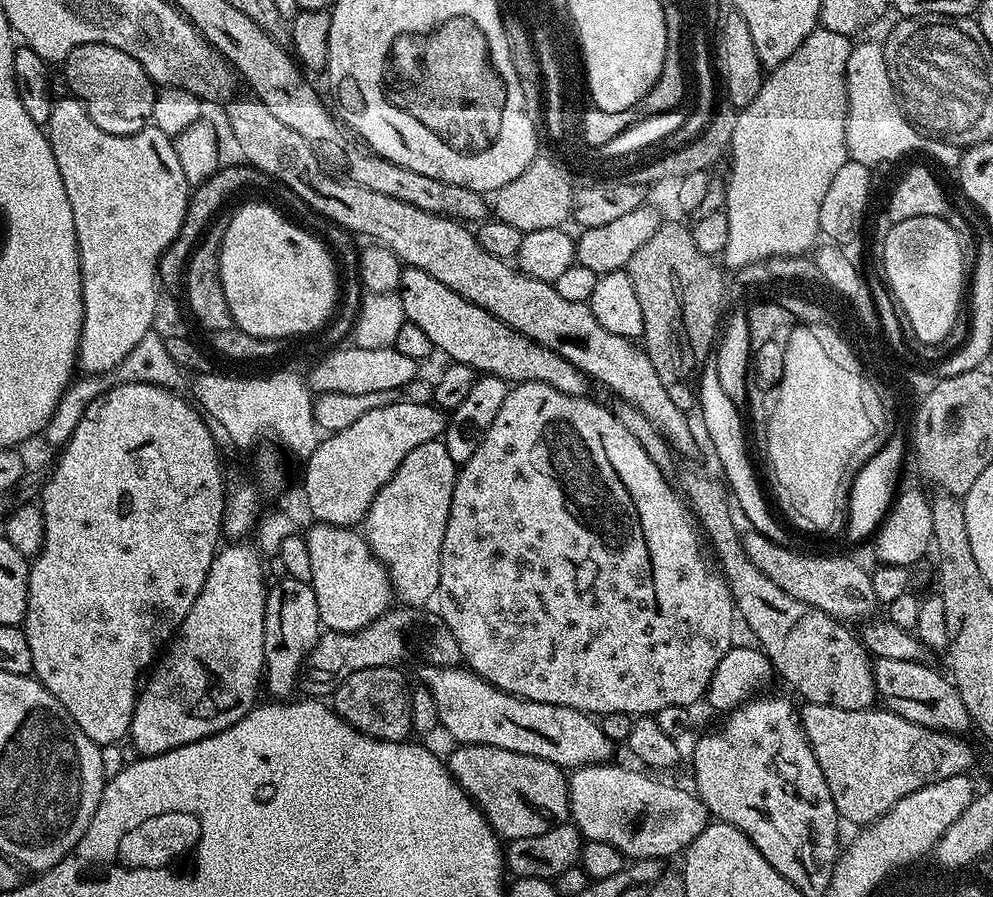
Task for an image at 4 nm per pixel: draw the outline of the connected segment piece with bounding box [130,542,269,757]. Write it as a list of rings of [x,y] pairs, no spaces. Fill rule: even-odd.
[[[232,542],[229,548],[217,551],[210,574],[206,574],[206,582],[194,606],[190,606],[190,614],[186,614],[174,633],[175,639],[155,661],[152,681],[145,683],[137,695],[130,744],[141,757],[157,756],[226,730],[257,703],[256,691],[261,691],[264,674],[264,619],[269,585],[264,584],[266,568],[262,560],[260,564],[259,554],[244,543],[248,542]]]

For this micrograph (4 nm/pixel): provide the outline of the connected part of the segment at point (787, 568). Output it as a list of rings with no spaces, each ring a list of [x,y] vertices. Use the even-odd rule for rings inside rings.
[[[746,532],[742,536],[746,554],[786,594],[843,622],[864,622],[875,613],[872,611],[877,611],[874,586],[870,586],[870,572],[867,567],[864,569],[862,565],[855,564],[844,556],[807,556],[804,552],[795,552],[791,546],[775,544],[760,532]]]

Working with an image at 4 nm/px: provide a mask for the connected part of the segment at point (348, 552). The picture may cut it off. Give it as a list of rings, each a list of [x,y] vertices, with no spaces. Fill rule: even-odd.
[[[319,522],[311,526],[304,541],[310,549],[310,587],[314,590],[314,598],[318,598],[320,623],[329,632],[362,630],[393,607],[391,575],[355,527],[339,528]]]

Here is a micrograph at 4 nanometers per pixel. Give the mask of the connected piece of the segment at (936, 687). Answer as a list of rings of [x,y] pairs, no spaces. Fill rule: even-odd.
[[[877,659],[873,663],[878,700],[887,711],[898,714],[918,726],[939,732],[964,734],[973,727],[966,702],[962,702],[958,687],[945,674],[926,666],[927,663],[906,659]]]

